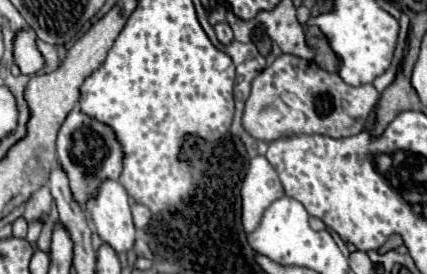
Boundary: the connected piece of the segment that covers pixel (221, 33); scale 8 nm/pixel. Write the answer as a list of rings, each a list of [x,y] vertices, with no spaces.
[[[227,22],[215,24],[215,32],[217,32],[219,42],[223,42],[223,44],[229,44],[233,40],[233,30],[231,30],[231,26]]]

